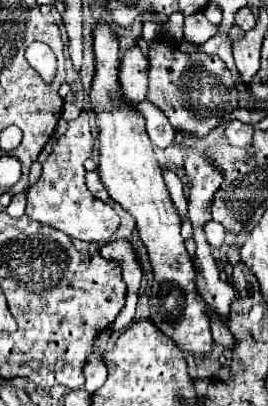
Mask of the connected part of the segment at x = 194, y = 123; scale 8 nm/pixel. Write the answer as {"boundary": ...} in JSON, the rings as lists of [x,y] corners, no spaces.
{"boundary":[[[160,39],[150,43],[148,77],[148,101],[166,113],[174,129],[182,129],[186,135],[196,133],[206,137],[216,125],[220,125],[224,115],[230,115],[238,107],[238,93],[230,71],[216,55],[182,53],[172,41]]]}

